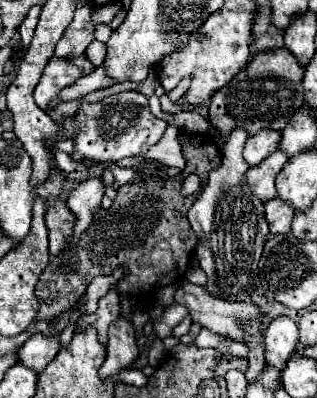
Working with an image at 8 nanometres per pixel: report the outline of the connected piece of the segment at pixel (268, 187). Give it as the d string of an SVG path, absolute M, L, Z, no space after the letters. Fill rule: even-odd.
M277 150L265 162L261 162L261 166L249 168L247 174L245 174L245 184L249 186L249 192L255 194L261 202L273 200L277 196L277 192L275 192L275 176L283 170L285 164L287 164L285 154L281 154Z

